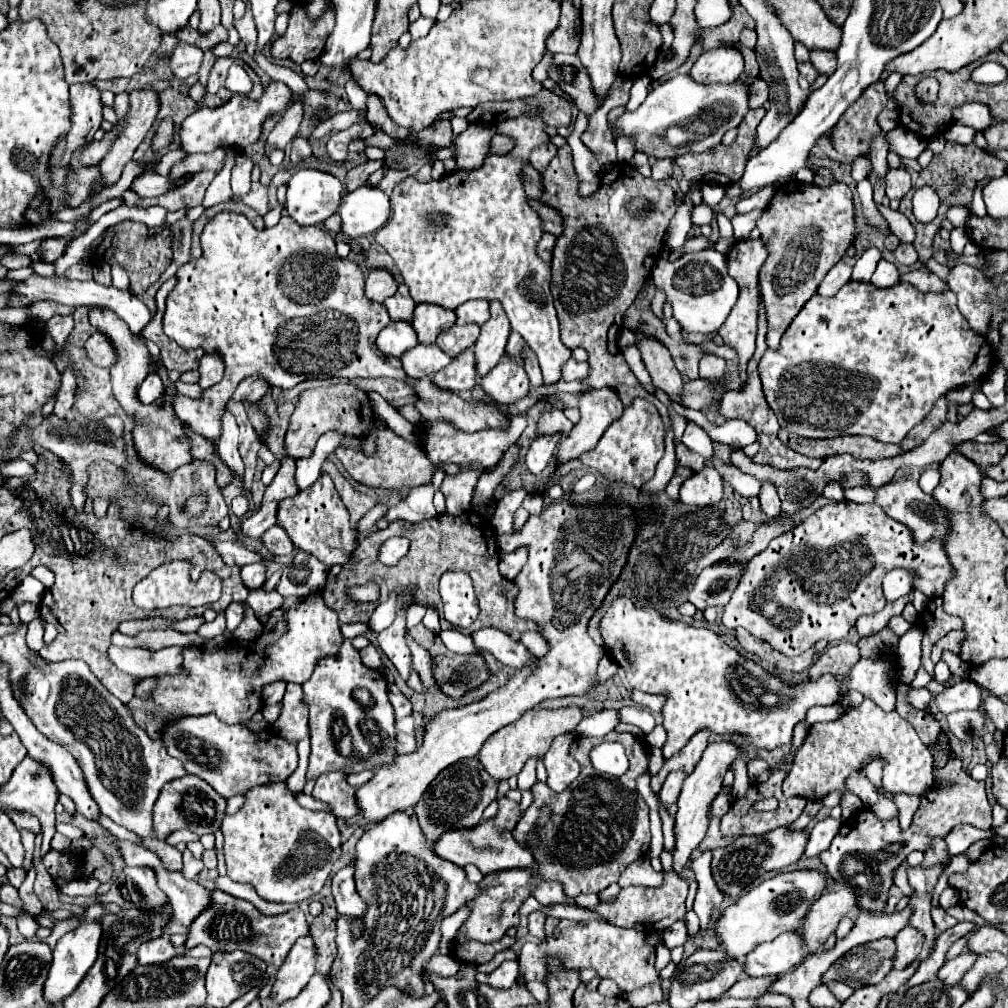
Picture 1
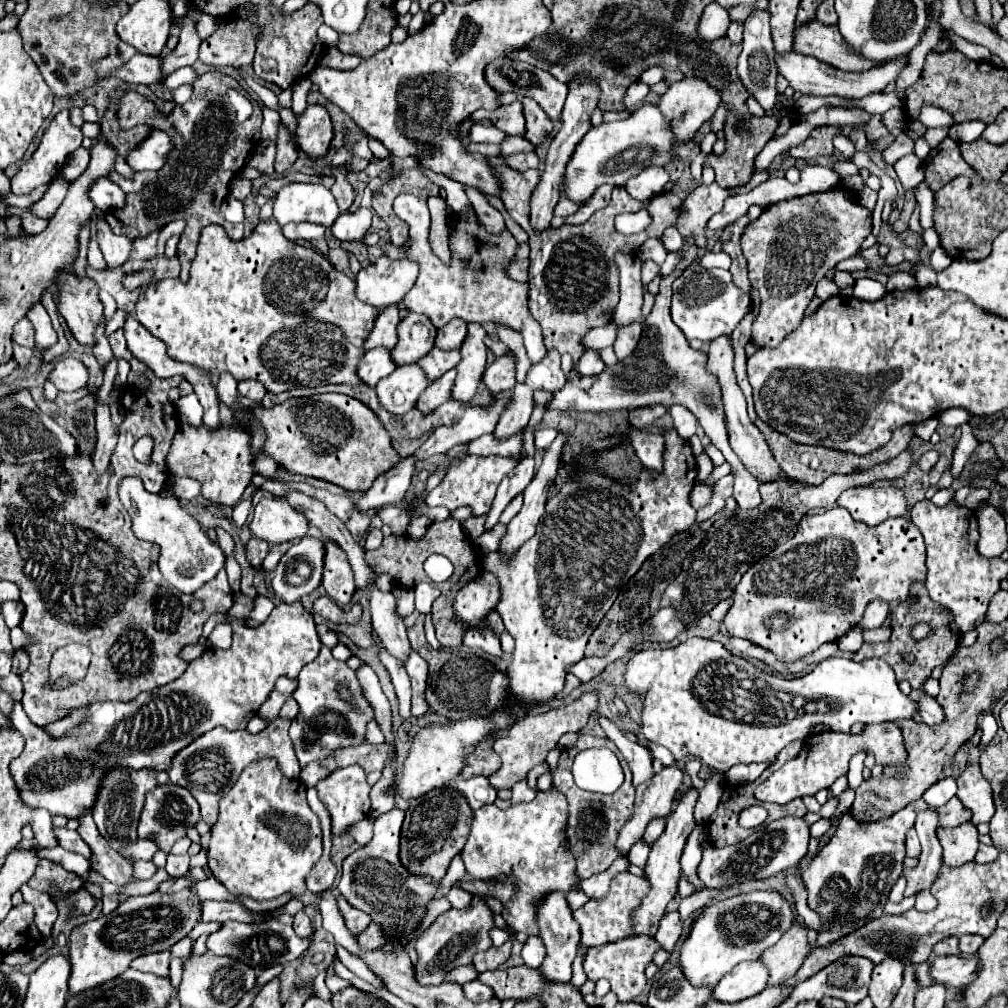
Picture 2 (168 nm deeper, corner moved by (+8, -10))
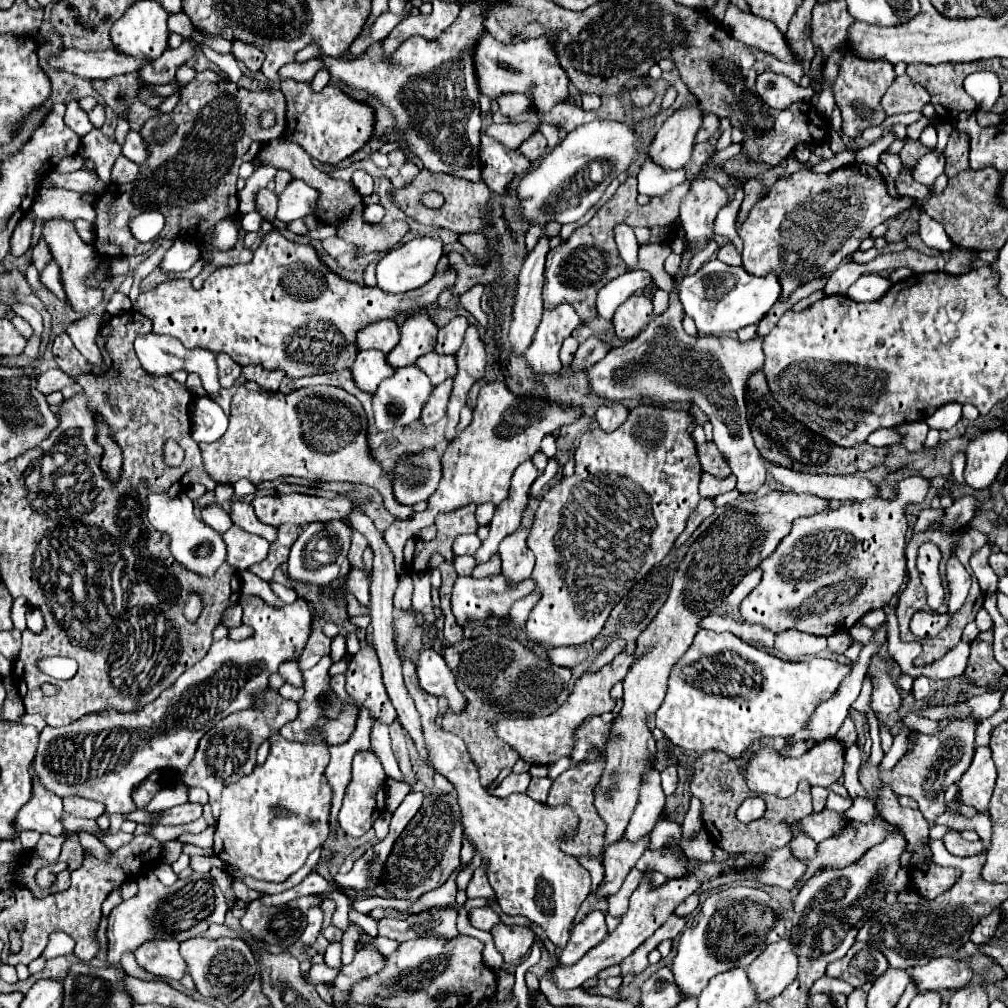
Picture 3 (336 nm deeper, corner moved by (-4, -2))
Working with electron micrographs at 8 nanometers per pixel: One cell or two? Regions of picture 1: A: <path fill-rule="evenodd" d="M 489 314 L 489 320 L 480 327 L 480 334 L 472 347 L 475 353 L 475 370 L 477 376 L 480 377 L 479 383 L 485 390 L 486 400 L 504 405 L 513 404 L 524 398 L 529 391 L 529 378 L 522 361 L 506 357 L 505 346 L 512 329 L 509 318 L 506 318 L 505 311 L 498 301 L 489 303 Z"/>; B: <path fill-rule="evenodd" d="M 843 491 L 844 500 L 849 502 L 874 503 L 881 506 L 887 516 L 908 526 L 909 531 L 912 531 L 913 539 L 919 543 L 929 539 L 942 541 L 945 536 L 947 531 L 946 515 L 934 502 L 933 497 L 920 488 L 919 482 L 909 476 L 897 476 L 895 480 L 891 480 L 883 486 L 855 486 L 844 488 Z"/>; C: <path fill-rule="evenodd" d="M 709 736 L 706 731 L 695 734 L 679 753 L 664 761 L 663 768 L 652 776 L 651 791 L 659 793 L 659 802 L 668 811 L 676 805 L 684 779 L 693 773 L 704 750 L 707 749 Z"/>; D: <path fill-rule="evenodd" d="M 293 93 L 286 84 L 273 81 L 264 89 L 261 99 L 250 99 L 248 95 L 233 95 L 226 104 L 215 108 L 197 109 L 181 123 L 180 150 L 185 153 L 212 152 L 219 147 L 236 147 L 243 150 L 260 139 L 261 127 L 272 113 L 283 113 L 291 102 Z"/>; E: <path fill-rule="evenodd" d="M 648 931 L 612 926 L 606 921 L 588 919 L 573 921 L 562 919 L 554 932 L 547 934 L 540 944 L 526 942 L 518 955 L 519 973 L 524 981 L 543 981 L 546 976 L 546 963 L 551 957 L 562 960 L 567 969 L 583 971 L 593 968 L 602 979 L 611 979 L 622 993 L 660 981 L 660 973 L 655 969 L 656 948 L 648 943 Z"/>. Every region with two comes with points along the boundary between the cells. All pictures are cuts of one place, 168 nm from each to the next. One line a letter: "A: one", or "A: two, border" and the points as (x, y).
A: two, border (505, 356), (485, 375), (480, 377)
B: one
C: two, border (685, 777), (679, 770), (671, 772), (665, 778), (659, 792)
D: one
E: one

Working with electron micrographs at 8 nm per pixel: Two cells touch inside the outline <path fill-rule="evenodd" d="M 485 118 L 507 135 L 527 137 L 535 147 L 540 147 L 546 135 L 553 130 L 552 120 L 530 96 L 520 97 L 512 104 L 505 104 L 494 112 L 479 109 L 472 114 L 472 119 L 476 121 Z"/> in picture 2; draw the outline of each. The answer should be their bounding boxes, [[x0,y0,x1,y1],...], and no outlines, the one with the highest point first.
[[520,96,553,147],[472,99,526,137]]

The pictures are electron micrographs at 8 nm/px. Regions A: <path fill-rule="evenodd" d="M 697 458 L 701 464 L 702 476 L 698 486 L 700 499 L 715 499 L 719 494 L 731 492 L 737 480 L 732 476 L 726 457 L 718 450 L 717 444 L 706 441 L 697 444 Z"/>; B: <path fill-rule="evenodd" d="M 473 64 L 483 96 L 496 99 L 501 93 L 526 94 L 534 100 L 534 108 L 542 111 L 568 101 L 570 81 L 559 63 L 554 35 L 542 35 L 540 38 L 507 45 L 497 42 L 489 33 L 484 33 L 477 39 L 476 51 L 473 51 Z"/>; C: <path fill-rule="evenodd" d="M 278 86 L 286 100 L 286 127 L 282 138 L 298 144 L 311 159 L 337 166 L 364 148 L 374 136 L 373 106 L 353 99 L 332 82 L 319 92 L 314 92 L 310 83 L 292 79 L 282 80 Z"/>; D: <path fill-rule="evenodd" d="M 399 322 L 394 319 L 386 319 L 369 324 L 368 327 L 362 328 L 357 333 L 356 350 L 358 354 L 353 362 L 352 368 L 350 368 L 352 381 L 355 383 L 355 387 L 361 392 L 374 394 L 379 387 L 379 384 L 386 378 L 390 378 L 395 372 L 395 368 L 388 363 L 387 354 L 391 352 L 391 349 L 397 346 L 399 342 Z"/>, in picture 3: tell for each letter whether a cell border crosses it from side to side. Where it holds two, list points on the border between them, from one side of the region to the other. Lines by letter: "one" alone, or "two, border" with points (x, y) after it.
A: two, border (702, 473), (709, 472), (719, 479), (731, 475)
B: one
C: one
D: two, border (358, 352), (372, 348), (383, 351), (386, 354)

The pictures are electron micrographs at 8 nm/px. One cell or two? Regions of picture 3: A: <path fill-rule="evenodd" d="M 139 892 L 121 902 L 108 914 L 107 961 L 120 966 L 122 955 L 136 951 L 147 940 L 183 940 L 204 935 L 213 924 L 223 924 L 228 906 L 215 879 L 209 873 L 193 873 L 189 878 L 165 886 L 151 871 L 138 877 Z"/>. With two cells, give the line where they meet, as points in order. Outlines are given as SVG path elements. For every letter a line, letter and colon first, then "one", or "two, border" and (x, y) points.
A: one

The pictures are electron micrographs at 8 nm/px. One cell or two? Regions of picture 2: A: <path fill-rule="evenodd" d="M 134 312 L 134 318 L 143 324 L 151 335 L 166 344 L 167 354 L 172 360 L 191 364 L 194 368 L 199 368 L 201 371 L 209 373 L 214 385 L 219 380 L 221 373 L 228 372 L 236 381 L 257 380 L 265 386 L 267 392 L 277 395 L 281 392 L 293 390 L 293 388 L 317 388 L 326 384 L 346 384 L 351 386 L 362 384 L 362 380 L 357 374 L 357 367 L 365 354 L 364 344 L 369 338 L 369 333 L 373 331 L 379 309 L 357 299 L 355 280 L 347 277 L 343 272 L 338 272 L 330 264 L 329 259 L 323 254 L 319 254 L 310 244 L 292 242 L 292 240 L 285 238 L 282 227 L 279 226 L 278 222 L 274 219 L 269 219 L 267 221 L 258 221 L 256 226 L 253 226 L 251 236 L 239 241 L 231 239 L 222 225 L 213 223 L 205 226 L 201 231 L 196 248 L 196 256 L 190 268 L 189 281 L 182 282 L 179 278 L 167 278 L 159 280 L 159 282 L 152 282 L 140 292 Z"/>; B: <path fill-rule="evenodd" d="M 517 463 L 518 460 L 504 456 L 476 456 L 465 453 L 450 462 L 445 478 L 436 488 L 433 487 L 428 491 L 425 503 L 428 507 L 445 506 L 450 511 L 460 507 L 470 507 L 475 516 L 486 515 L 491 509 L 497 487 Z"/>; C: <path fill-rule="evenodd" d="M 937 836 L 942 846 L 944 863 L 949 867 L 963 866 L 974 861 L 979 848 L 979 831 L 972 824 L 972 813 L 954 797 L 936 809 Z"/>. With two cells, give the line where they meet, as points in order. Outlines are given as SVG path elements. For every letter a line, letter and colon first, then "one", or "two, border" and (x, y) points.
A: one
B: one
C: two, border (970, 822), (966, 821), (956, 826), (938, 827)

